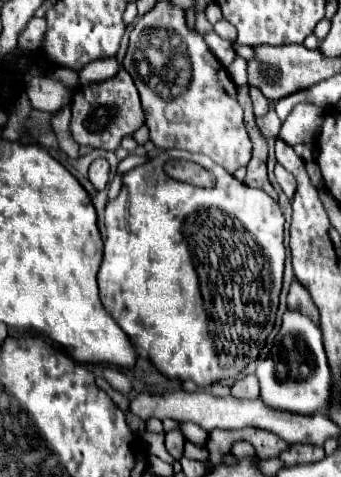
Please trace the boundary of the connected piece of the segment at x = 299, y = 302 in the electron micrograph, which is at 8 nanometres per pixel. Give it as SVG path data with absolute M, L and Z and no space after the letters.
M294 278L292 286L290 286L290 292L288 292L288 308L306 314L312 322L318 324L318 310L316 310L316 304L312 302L310 294L304 290L304 286L302 286L296 278Z

